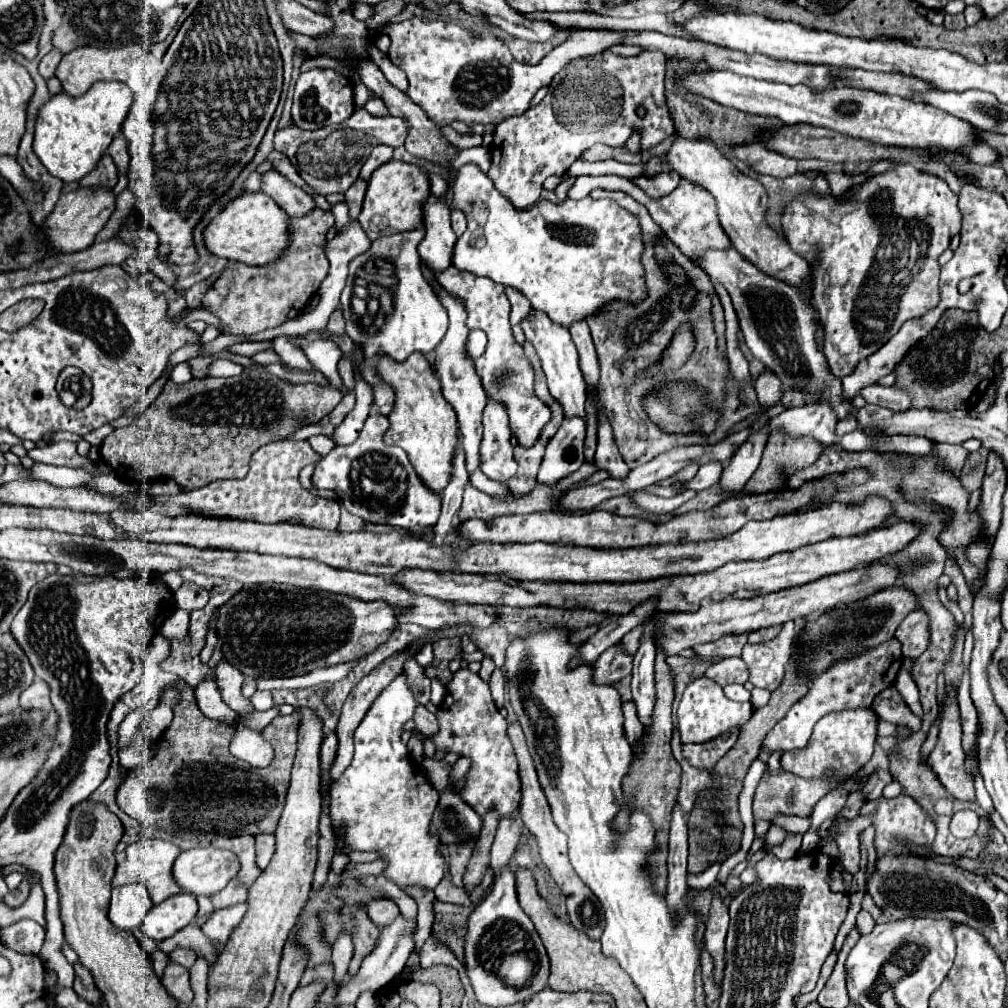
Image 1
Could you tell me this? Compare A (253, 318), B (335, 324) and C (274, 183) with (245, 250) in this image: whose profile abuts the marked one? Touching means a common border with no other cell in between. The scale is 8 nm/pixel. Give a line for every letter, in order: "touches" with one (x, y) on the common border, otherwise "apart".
A: touches (271, 260)
B: apart
C: touches (275, 202)

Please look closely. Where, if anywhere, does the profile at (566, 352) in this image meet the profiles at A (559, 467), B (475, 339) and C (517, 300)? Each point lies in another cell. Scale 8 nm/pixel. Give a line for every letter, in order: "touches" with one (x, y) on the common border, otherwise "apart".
A: touches (575, 415)
B: apart
C: touches (524, 315)

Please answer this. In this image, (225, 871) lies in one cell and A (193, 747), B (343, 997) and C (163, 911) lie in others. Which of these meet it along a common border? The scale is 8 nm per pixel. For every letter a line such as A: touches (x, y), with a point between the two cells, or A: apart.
A: touches (202, 845)
B: apart
C: touches (189, 892)

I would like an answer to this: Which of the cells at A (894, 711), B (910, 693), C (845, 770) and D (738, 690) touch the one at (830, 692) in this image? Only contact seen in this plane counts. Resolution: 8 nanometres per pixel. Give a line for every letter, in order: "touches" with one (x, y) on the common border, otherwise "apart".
A: touches (880, 692)
B: touches (896, 675)
C: touches (820, 719)
D: apart

